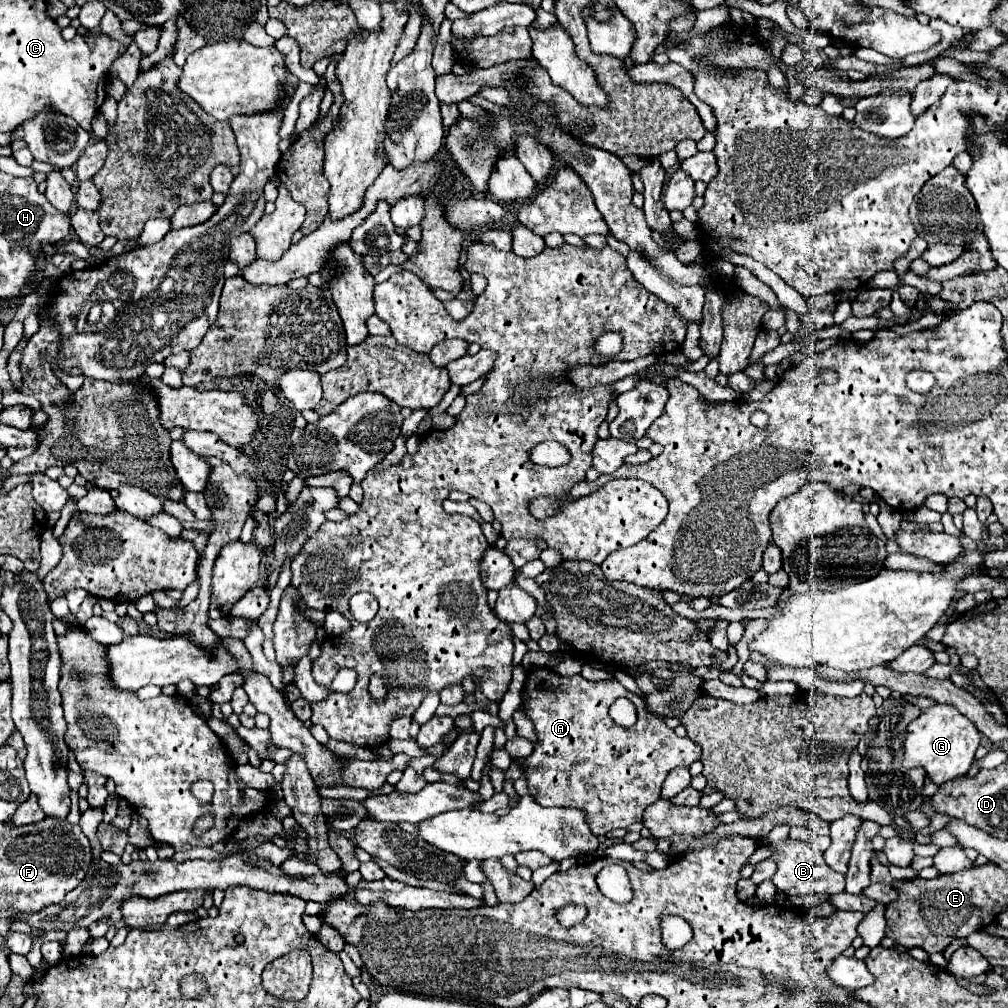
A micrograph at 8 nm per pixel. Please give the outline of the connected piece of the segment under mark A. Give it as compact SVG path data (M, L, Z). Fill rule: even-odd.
M535 668L527 672L523 706L527 716L535 722L535 730L539 734L539 742L535 744L533 754L523 760L523 776L529 782L529 794L541 806L581 810L589 818L587 822L595 836L605 836L615 828L627 828L629 824L641 822L645 808L659 798L667 774L679 766L689 768L695 760L701 758L699 744L695 744L691 738L677 736L673 728L667 728L659 716L645 708L645 702L637 694L627 692L617 680L589 682L583 676L563 678L551 668ZM619 696L629 698L637 706L637 722L631 728L621 728L609 718L609 706Z

